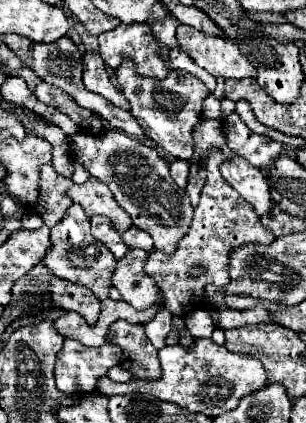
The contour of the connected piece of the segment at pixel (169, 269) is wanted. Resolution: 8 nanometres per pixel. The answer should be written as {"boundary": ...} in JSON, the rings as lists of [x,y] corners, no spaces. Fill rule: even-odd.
{"boundary":[[[211,148],[207,156],[207,184],[203,186],[201,200],[195,208],[189,232],[179,240],[175,252],[165,254],[165,252],[151,250],[145,262],[147,276],[151,276],[157,282],[157,286],[165,292],[163,308],[177,316],[185,316],[193,310],[195,302],[203,296],[203,290],[207,284],[215,284],[221,288],[229,284],[227,260],[235,246],[241,246],[247,242],[259,242],[259,244],[273,242],[273,234],[261,224],[259,216],[253,212],[253,206],[243,196],[239,196],[239,192],[231,188],[229,182],[221,176],[221,170],[219,170],[221,162],[223,162],[223,154],[217,148]],[[195,264],[203,266],[207,272],[197,278],[191,278],[189,268]]]}

